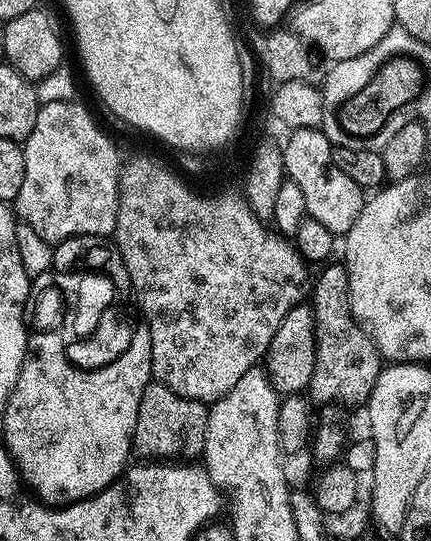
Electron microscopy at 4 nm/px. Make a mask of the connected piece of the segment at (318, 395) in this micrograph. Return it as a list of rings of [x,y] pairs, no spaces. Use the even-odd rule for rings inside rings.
[[[333,261],[318,271],[321,272],[318,273],[317,280],[314,283],[312,280],[311,283],[313,322],[317,329],[317,353],[315,369],[307,388],[308,394],[318,404],[321,402],[365,405],[379,379],[383,360],[369,332],[351,313],[349,268],[344,262]]]

